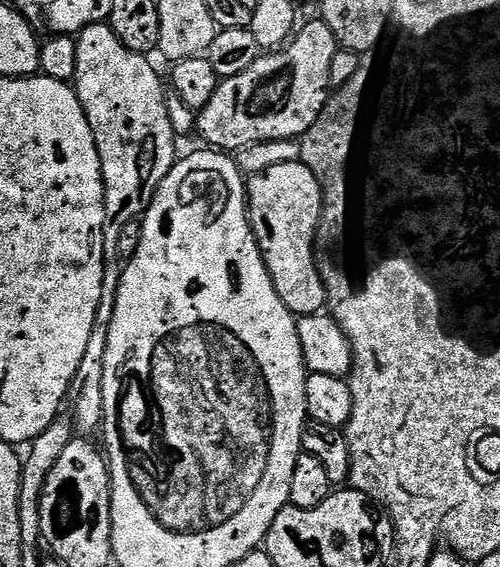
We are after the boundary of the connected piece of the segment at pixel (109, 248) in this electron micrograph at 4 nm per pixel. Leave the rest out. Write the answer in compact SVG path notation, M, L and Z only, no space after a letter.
M107 22L86 26L74 41L76 72L73 89L89 120L89 128L93 128L93 140L97 144L101 160L105 192L101 304L97 308L93 333L89 335L85 356L81 356L81 368L77 368L77 376L71 381L69 395L69 414L73 419L74 429L80 435L91 436L103 424L105 348L109 344L109 328L113 324L119 291L121 259L117 244L121 240L121 228L142 219L151 207L161 180L165 180L167 173L176 164L177 135L173 132L173 124L169 124L168 91L165 89L164 79L163 82L159 79L158 72L151 67L152 59L148 55L125 48L125 44L117 40Z

